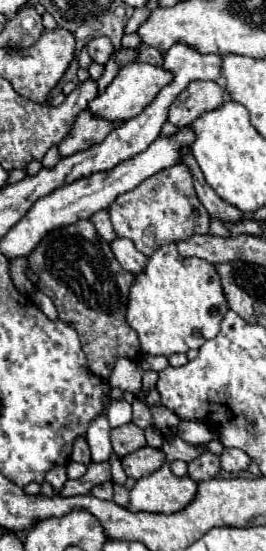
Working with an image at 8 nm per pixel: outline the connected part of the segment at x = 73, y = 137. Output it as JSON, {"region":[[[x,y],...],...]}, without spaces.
{"region":[[[88,109],[78,113],[68,135],[58,143],[60,157],[70,157],[78,151],[84,151],[84,149],[100,143],[118,125],[122,125],[122,123],[110,123],[110,121],[98,119]]]}

